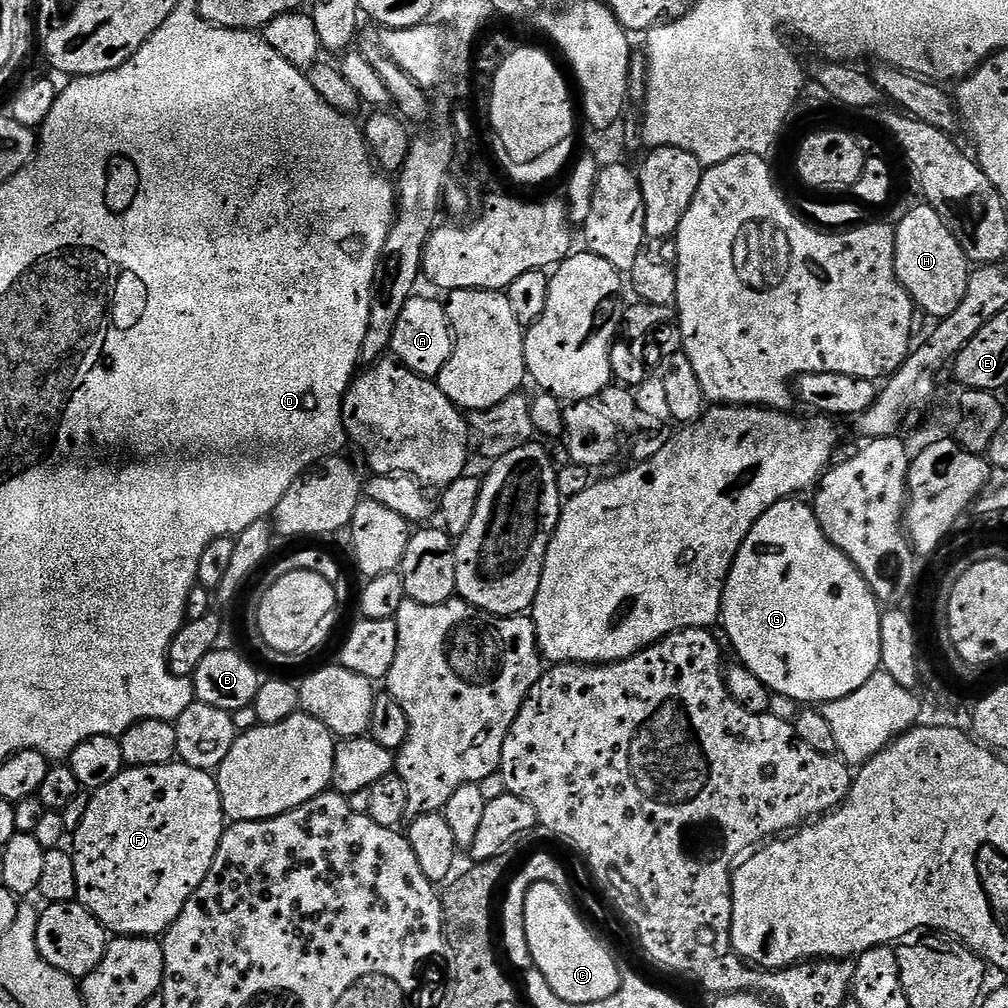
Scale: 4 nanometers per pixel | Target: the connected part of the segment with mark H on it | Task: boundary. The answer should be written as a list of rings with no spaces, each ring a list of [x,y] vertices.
[[[919,203],[908,211],[895,225],[895,274],[900,284],[907,290],[913,303],[920,309],[934,316],[936,320],[948,317],[961,305],[972,270],[968,256],[961,248],[953,232],[946,226],[941,215],[928,204]]]

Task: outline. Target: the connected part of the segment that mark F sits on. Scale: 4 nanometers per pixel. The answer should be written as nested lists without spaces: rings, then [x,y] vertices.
[[[181,762],[162,766],[142,766],[141,768],[125,767],[124,771],[118,774],[118,778],[114,778],[114,782],[106,782],[106,786],[95,789],[88,796],[86,814],[82,814],[82,822],[76,827],[75,832],[71,833],[70,851],[74,862],[74,878],[78,878],[76,900],[82,906],[86,906],[86,910],[90,910],[90,914],[94,914],[94,918],[98,918],[98,922],[103,924],[109,933],[116,936],[163,937],[164,933],[168,931],[168,927],[178,918],[178,914],[182,914],[182,910],[194,894],[194,890],[198,890],[198,886],[202,886],[202,882],[214,862],[214,854],[218,854],[218,842],[222,842],[225,827],[226,817],[222,798],[216,785],[216,777],[211,771],[194,769],[194,767]]]

